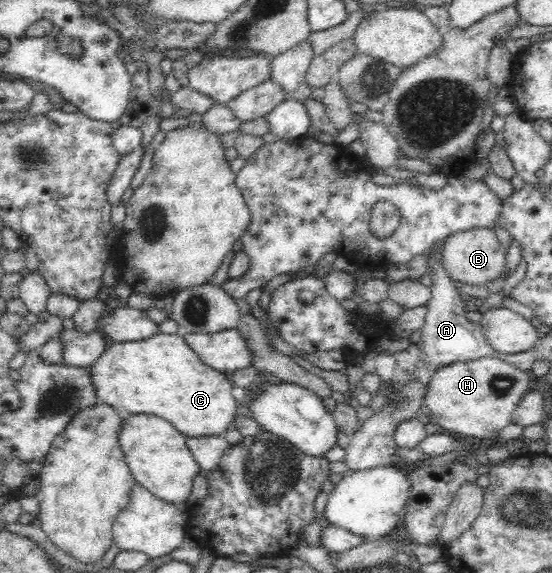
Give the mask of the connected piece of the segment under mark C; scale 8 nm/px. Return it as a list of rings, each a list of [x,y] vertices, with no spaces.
[[[159,331],[157,334],[140,341],[131,342],[112,342],[109,343],[107,348],[103,351],[103,354],[98,358],[97,362],[91,365],[90,381],[93,383],[96,395],[101,403],[105,403],[112,406],[114,409],[120,411],[124,415],[133,413],[147,413],[165,419],[170,422],[181,434],[187,437],[200,437],[200,436],[224,436],[228,428],[232,428],[236,412],[238,411],[238,402],[231,395],[231,390],[234,387],[232,382],[225,377],[225,373],[219,373],[219,371],[203,364],[199,361],[198,356],[194,353],[194,350],[185,342],[183,333],[165,334]]]

